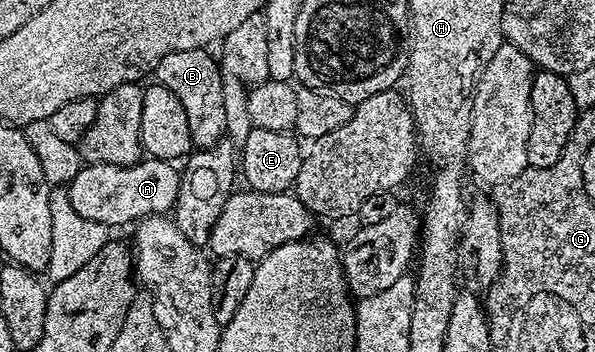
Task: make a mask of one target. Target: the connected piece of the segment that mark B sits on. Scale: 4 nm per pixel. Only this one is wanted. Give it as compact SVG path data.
M183 49L167 53L167 57L157 62L155 68L156 82L171 89L171 93L175 93L175 97L179 97L179 102L183 104L187 125L191 129L191 141L197 149L210 147L226 138L221 68L218 60L214 56L212 59L209 53L205 49Z

